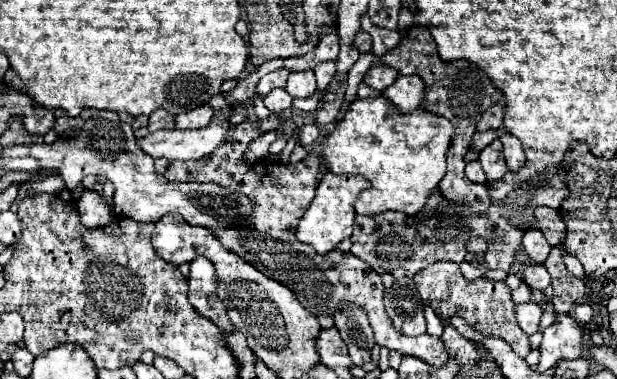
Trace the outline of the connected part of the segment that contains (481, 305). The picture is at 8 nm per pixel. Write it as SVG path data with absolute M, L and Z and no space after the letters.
M455 262L431 264L423 272L415 274L413 282L421 294L421 300L429 304L435 312L439 312L443 320L447 320L447 316L461 316L483 336L497 336L505 340L515 352L531 352L529 336L519 328L515 320L511 288L505 282L491 282L487 278L477 278L469 282L461 276L459 264Z

